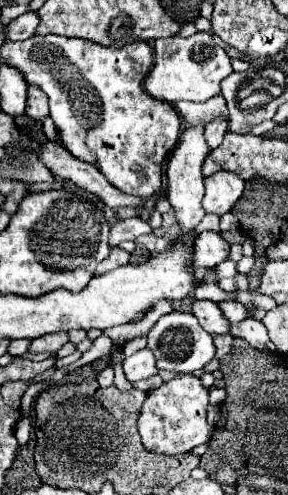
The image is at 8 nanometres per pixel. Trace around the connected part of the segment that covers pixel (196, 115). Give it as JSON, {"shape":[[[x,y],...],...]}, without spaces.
{"shape":[[[216,94],[209,101],[204,103],[194,102],[176,102],[174,104],[174,110],[188,122],[188,124],[202,124],[206,126],[216,114],[224,112],[224,116],[228,116],[228,110],[226,110],[226,101],[222,94]]]}

